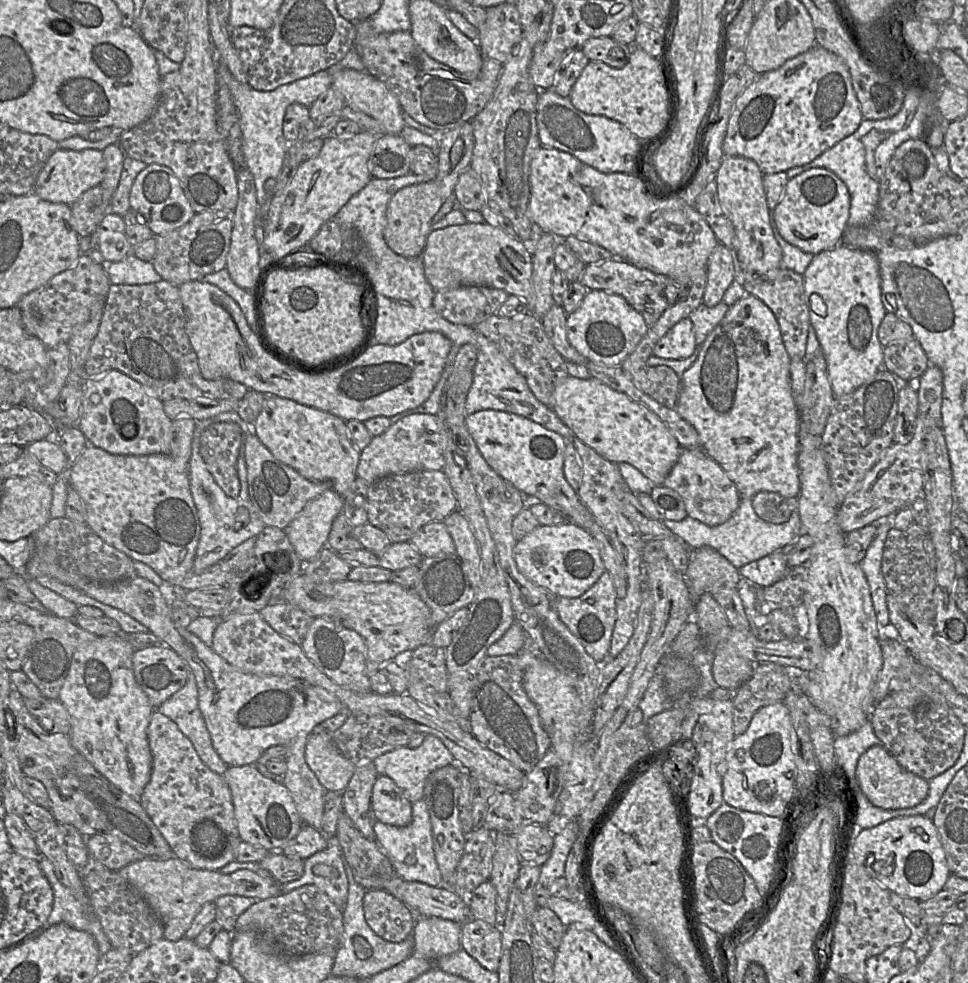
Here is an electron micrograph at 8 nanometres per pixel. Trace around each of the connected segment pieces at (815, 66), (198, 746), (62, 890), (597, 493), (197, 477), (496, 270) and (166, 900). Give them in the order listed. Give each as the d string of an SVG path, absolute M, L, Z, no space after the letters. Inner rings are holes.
M814 45L776 70L761 74L738 97L723 142L725 156L753 160L763 175L812 162L853 134L863 116L844 60Z
M189 671L186 684L156 711L171 719L190 740L200 760L213 772L222 775L229 766L215 751L204 718L198 707L196 680Z
M47 857L41 858L38 863L54 894L52 911L42 929L56 924L66 924L77 930L85 931L94 937L100 954L107 953L112 946L89 906L76 899L60 882L53 864Z
M575 436L571 437L571 443L580 457L582 468L582 478L577 489L577 495L607 533L620 560L620 590L616 592L616 620L609 649L609 656L613 658L627 645L636 627L641 593L644 588L644 564L642 560L645 541L682 539L672 533L661 520L652 517L641 505L636 493L629 488L622 477L617 466L618 463L602 457Z
M210 418L196 421L191 443L191 455L189 459L189 482L190 491L197 510L200 526L199 543L196 549L196 555L192 568L193 573L201 573L205 569L217 564L232 549L243 543L245 540L252 537L257 537L266 526L255 511L249 499L247 469L243 453L243 445L236 463L237 475L240 481L240 492L236 497L230 497L226 495L223 489L215 482L212 474L206 467L206 464L200 453L200 436L203 430L212 423L213 420ZM240 507L245 508L248 511L249 521L246 526L236 530L234 527L235 513Z
M470 223L449 226L432 231L421 255L424 273L435 293L459 286L481 285L505 290L509 295L519 296L533 314L534 291L532 286L532 256L519 238L513 238L502 229L488 223Z
M143 858L117 872L158 916L163 924L163 937L170 941L183 938L203 905L214 902L220 896L238 895L264 900L281 893L281 884L272 877L262 877L246 869L230 874L196 869L178 858Z

